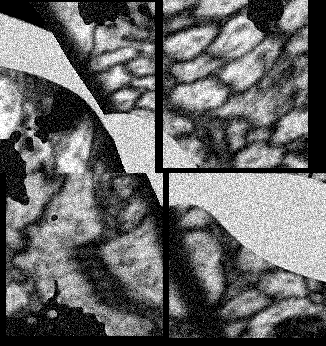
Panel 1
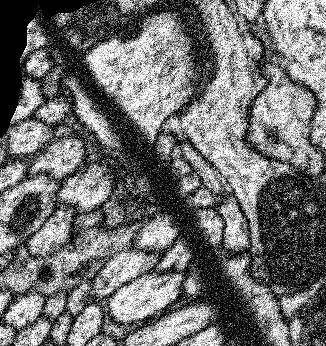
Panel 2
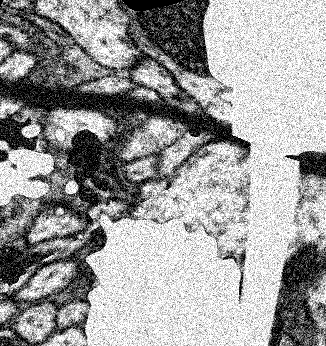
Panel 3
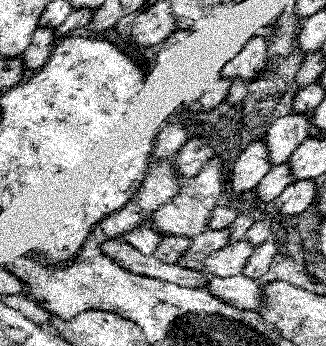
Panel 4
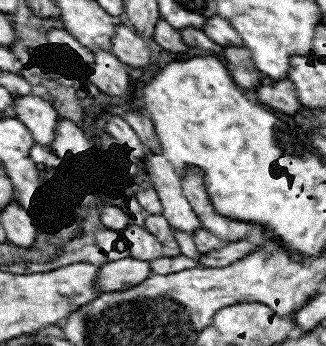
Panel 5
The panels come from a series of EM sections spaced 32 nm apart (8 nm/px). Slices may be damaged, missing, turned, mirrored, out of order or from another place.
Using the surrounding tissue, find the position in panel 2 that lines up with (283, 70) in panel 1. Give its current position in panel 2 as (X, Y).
(81, 277)

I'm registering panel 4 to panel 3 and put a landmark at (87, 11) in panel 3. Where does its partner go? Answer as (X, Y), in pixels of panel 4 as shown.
(314, 323)

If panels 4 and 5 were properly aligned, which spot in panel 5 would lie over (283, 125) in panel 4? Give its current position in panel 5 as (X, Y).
(38, 102)

